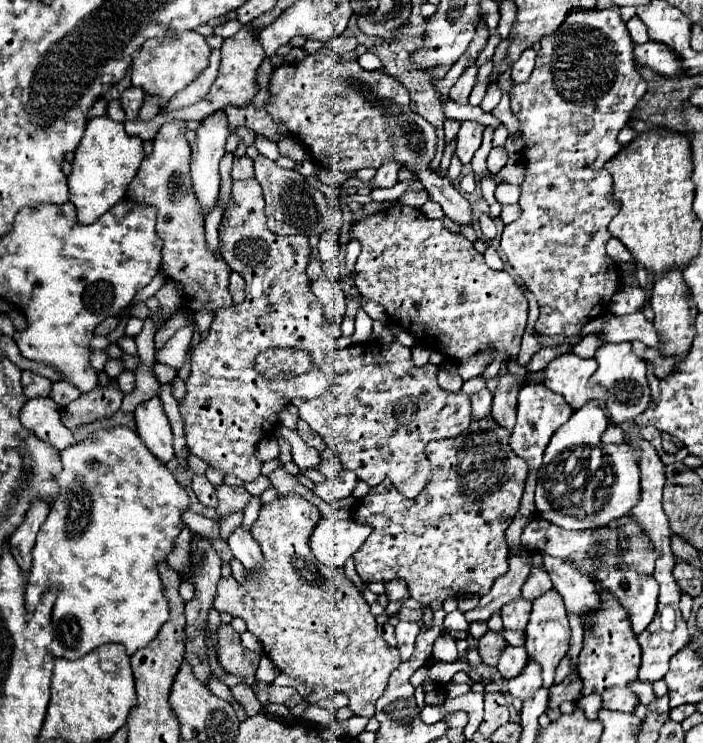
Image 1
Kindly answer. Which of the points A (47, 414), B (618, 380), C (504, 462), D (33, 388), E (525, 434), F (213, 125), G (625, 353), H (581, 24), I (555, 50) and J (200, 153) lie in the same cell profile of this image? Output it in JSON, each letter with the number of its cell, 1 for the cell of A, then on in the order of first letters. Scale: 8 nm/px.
{"A":1,"B":2,"C":3,"D":4,"E":5,"F":6,"G":2,"H":7,"I":7,"J":6}

